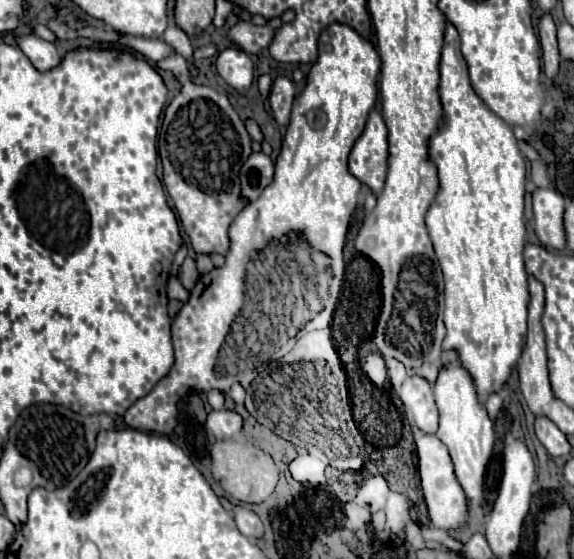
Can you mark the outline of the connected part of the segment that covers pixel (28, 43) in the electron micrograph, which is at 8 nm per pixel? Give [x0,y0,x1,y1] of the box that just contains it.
[18,34,60,72]

